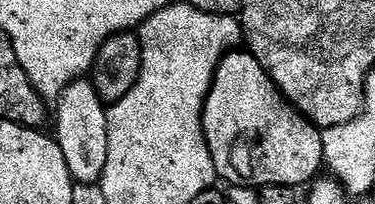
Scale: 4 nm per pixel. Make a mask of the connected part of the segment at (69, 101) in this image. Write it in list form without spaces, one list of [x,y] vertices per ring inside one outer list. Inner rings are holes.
[[[78,81],[67,87],[56,100],[57,132],[55,138],[67,161],[67,169],[77,183],[100,184],[107,165],[107,107],[97,96],[92,82]]]

